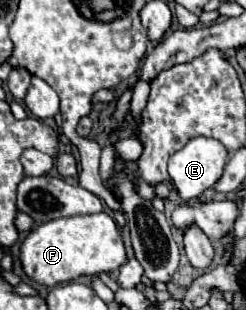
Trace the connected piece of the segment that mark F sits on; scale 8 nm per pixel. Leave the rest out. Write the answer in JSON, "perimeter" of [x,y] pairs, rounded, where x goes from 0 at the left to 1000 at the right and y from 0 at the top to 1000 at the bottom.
{"perimeter":[[[439,687],[285,694],[138,732],[81,797],[98,881],[163,919],[236,919],[325,887],[398,887],[488,868],[520,829],[496,752]]]}

